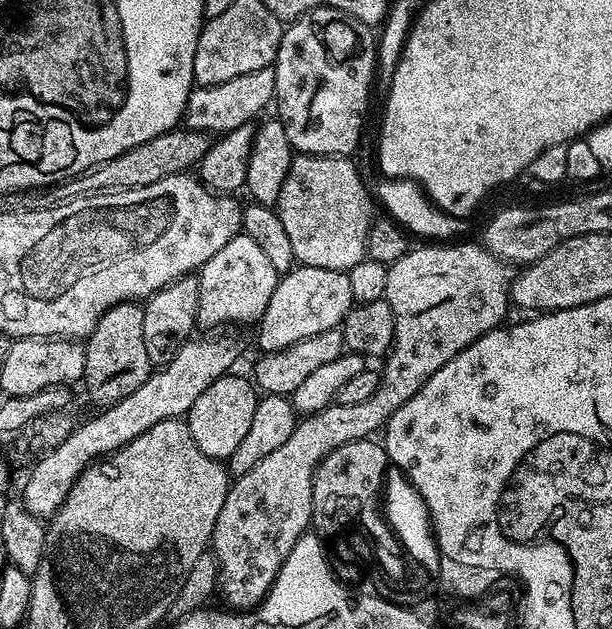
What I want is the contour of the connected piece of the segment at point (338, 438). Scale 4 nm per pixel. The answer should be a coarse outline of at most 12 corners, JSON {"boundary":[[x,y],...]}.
{"boundary":[[479,243],[388,265],[392,346],[355,406],[307,413],[214,522],[218,596],[256,608],[312,523],[312,473],[505,323]]}

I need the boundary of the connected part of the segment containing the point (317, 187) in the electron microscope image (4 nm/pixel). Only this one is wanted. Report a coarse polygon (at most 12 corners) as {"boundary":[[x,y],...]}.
{"boundary":[[293,155],[274,207],[297,265],[366,258],[374,200],[347,156]]}

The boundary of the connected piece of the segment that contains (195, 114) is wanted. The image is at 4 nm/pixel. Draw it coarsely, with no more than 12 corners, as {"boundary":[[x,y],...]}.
{"boundary":[[275,67],[193,87],[182,120],[223,134],[275,95]]}

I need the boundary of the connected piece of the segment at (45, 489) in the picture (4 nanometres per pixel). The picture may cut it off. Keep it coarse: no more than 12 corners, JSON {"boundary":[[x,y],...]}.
{"boundary":[[240,330],[193,335],[134,394],[39,457],[22,505],[51,518],[89,464],[187,417]]}

